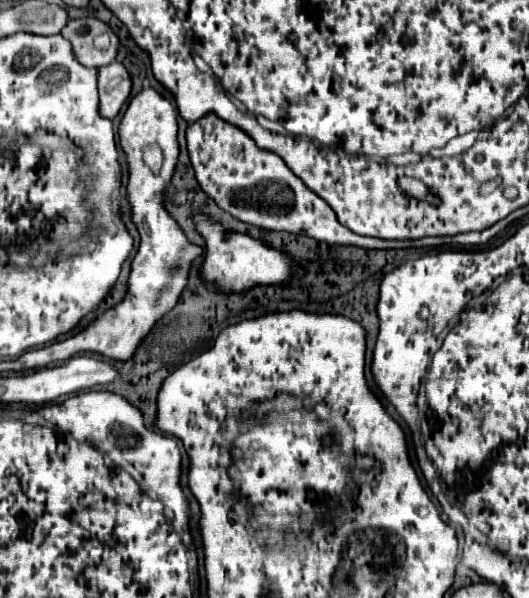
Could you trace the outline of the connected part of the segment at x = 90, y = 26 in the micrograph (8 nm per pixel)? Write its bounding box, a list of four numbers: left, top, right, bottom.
[61,16,119,68]

